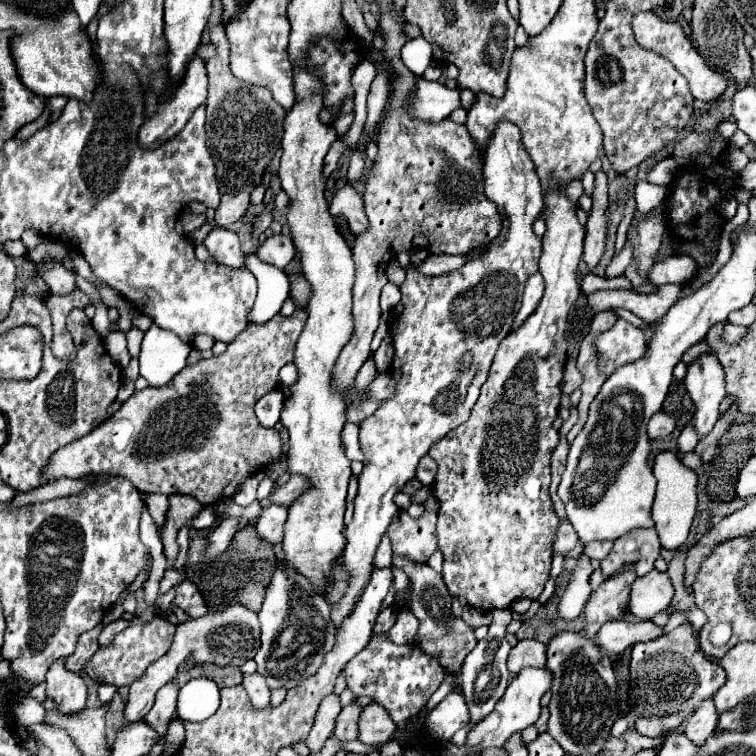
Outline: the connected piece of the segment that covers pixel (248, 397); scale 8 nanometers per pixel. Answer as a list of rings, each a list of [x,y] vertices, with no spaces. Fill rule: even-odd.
[[[296,310],[296,312],[294,312],[292,316],[288,316],[288,318],[278,314],[278,316],[274,316],[272,320],[268,320],[266,324],[248,324],[248,326],[244,328],[244,332],[240,332],[240,334],[228,344],[228,350],[226,350],[224,354],[212,356],[212,358],[208,358],[208,360],[200,360],[200,362],[196,362],[194,366],[186,366],[186,368],[176,376],[176,386],[174,386],[174,380],[172,380],[170,384],[164,384],[164,386],[160,386],[160,388],[150,388],[150,386],[148,386],[148,388],[144,388],[144,390],[134,392],[134,394],[120,406],[120,410],[114,412],[112,418],[108,418],[104,424],[100,424],[96,430],[92,430],[92,432],[86,434],[84,438],[78,438],[78,440],[74,440],[74,442],[70,442],[68,446],[60,448],[60,450],[52,456],[50,464],[46,466],[46,482],[54,482],[54,480],[58,480],[58,478],[82,478],[82,476],[88,476],[88,474],[94,474],[94,476],[98,476],[98,474],[100,474],[100,476],[110,476],[110,474],[112,474],[112,476],[122,476],[122,478],[134,482],[140,492],[146,492],[146,494],[150,494],[150,492],[160,492],[160,494],[166,494],[166,496],[170,496],[170,494],[188,494],[188,496],[194,496],[202,506],[214,506],[214,504],[218,504],[220,500],[234,496],[234,492],[238,490],[238,486],[240,486],[248,476],[252,476],[254,472],[258,472],[258,470],[270,466],[272,460],[280,458],[280,454],[282,454],[282,442],[280,442],[278,430],[260,426],[260,422],[258,422],[258,418],[256,418],[256,414],[254,414],[254,404],[256,404],[264,394],[268,394],[268,392],[272,392],[272,390],[276,388],[278,370],[280,370],[284,364],[292,362],[292,358],[294,358],[294,344],[296,344],[298,336],[300,336],[304,324],[306,324],[306,312],[304,312],[304,310]]]

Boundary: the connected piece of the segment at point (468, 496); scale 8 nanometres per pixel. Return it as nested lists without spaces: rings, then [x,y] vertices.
[[[560,186],[544,194],[544,252],[540,256],[540,272],[546,280],[546,292],[540,306],[522,326],[502,340],[490,376],[482,386],[480,398],[470,418],[448,432],[430,448],[430,456],[438,462],[434,496],[440,502],[438,512],[438,548],[444,556],[444,582],[452,596],[468,600],[474,608],[496,610],[506,608],[514,600],[536,600],[544,590],[552,564],[552,542],[558,528],[558,516],[548,496],[550,486],[550,454],[558,446],[558,430],[552,422],[560,406],[560,382],[566,364],[566,318],[574,300],[582,294],[578,278],[578,262],[582,256],[584,226],[576,218],[578,204],[566,196]]]

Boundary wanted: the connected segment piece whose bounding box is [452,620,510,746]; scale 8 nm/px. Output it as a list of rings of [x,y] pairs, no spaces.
[[[492,620],[492,626],[490,626],[486,638],[478,642],[478,646],[468,654],[468,658],[466,658],[466,662],[462,666],[462,682],[460,682],[460,686],[462,686],[462,694],[466,698],[468,710],[470,710],[470,722],[452,736],[452,742],[458,744],[458,746],[464,744],[466,734],[470,732],[470,728],[474,728],[484,716],[488,716],[494,710],[496,702],[500,700],[500,696],[508,688],[510,672],[506,668],[506,658],[508,658],[508,652],[510,652],[510,644],[504,638],[506,636],[506,626],[508,626],[506,620],[504,622],[494,622]]]

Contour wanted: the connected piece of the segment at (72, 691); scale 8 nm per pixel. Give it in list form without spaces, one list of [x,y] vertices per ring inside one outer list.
[[[64,658],[56,660],[46,674],[46,698],[56,704],[56,712],[62,716],[76,716],[86,708],[86,684],[64,668]]]

